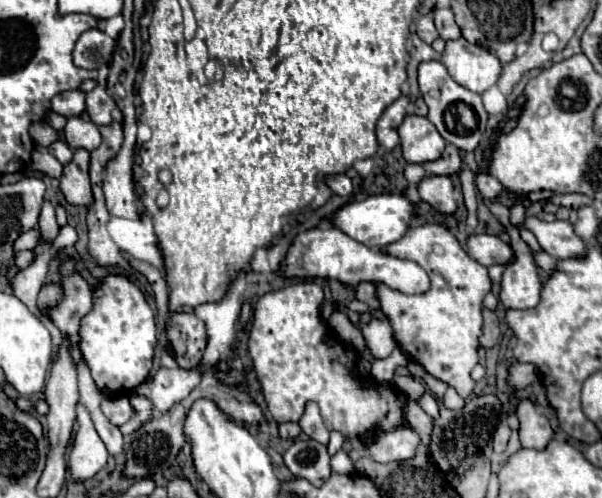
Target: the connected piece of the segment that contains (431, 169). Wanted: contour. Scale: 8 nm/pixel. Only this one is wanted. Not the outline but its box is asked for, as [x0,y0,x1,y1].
[423,145,461,175]

